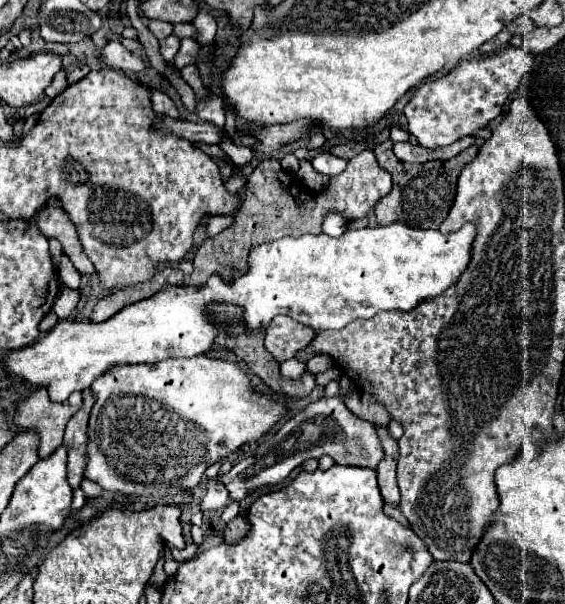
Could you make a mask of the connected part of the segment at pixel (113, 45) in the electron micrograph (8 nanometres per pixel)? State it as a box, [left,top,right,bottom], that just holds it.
[101,40,145,72]

